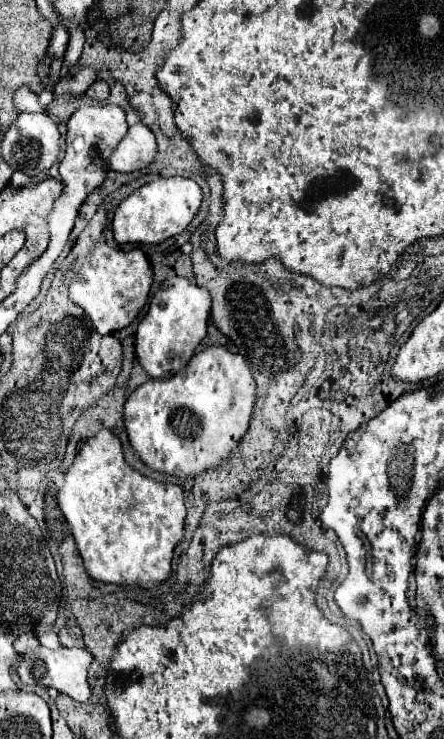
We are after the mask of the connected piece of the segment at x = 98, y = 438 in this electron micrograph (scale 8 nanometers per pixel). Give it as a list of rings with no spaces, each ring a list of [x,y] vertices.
[[[102,428],[96,436],[82,440],[74,464],[64,474],[64,486],[58,490],[56,500],[72,528],[72,536],[84,560],[84,568],[92,580],[106,584],[138,584],[150,588],[170,576],[174,548],[184,536],[184,490],[178,484],[156,482],[130,468],[124,460],[120,440],[110,430]]]

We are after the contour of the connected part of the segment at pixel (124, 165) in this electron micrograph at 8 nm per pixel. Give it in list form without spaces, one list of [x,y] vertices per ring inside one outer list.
[[[136,122],[134,126],[128,128],[128,134],[112,150],[108,166],[110,170],[116,172],[134,172],[148,166],[154,154],[156,154],[154,134],[146,124]]]

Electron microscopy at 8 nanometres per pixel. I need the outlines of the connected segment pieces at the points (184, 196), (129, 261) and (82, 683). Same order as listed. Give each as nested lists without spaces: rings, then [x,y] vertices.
[[[182,176],[152,180],[140,186],[136,192],[132,192],[128,198],[124,198],[118,204],[112,220],[114,238],[118,244],[124,242],[160,244],[166,238],[180,234],[192,222],[200,204],[202,204],[202,190],[194,180]]]
[[[108,244],[96,246],[92,254],[84,260],[82,268],[74,274],[70,282],[68,296],[74,304],[84,308],[86,316],[92,320],[98,334],[112,334],[126,328],[142,310],[148,300],[152,284],[152,268],[142,250],[116,250]]]
[[[38,646],[36,650],[30,650],[22,656],[22,660],[16,666],[16,672],[18,672],[22,684],[40,684],[46,688],[56,688],[58,692],[68,694],[70,698],[74,698],[78,702],[86,702],[90,698],[90,686],[86,682],[86,672],[88,672],[88,666],[92,660],[94,660],[92,654],[84,648],[60,646],[56,650],[50,650],[50,648]]]

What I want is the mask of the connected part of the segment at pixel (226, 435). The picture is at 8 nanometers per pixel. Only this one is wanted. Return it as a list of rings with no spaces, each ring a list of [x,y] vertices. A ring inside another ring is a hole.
[[[208,346],[202,352],[196,352],[190,362],[174,376],[164,380],[148,380],[126,398],[124,424],[128,440],[140,460],[152,470],[176,476],[198,476],[208,468],[216,468],[236,448],[248,430],[254,398],[256,384],[246,360],[240,354],[232,354],[224,346]]]

